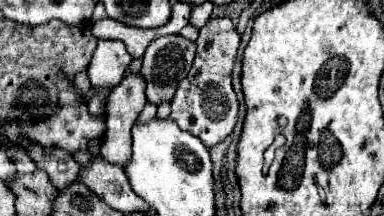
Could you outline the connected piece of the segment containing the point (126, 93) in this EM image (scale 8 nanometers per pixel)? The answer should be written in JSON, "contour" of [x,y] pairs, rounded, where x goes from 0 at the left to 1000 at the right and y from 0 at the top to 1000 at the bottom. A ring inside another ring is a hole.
{"contour":[[[349,333],[318,361],[318,380],[297,398],[281,444],[281,491],[276,491],[281,602],[260,722],[271,741],[286,741],[292,759],[318,769],[339,731],[339,676],[344,676],[339,593],[354,537],[375,500],[380,472],[375,407],[380,407],[380,370],[370,361],[365,333]]]}

